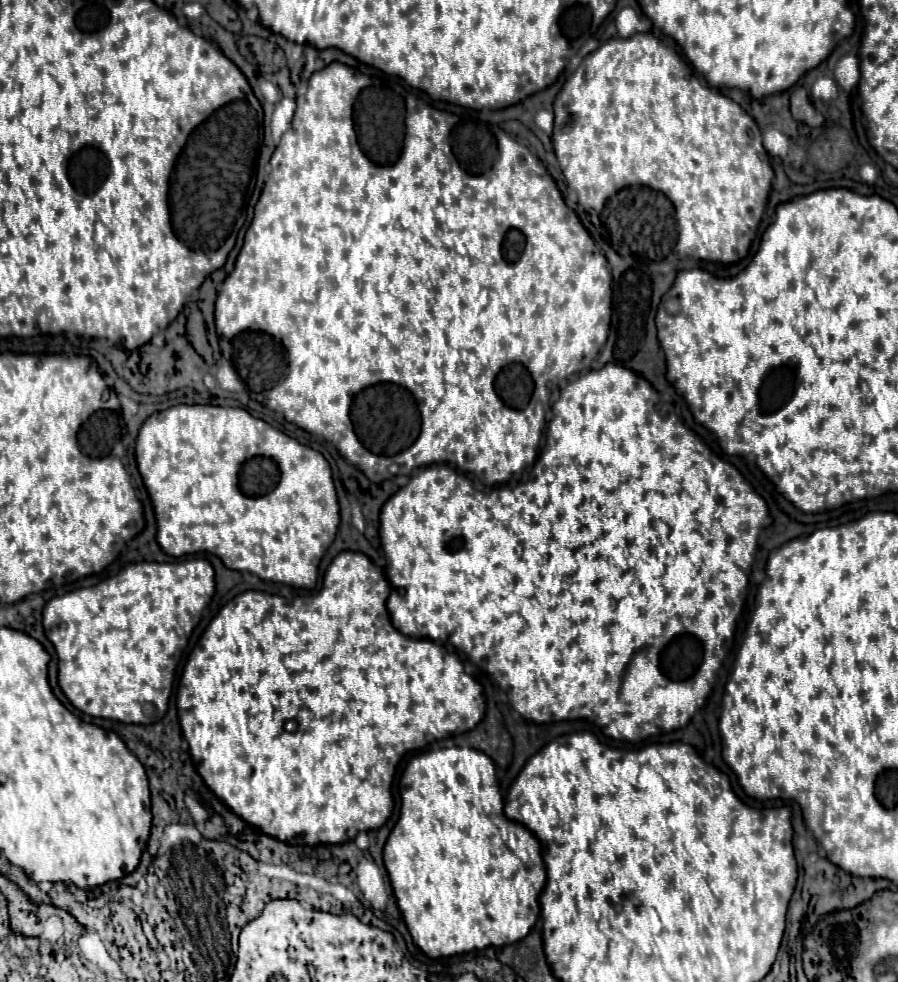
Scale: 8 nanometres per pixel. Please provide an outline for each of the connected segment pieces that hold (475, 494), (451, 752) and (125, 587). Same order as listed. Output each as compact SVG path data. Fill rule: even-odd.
M606 364L560 390L560 398L552 406L546 434L536 450L536 460L532 462L532 468L526 468L520 474L516 486L504 484L490 494L484 494L454 468L440 464L422 468L408 486L386 500L380 512L378 530L380 544L386 552L386 576L392 588L386 608L400 634L428 638L440 644L448 642L466 654L472 664L488 672L506 694L510 694L510 690L520 690L520 716L524 720L548 724L588 718L608 738L642 742L650 736L684 728L704 704L704 694L708 696L712 680L722 664L718 652L724 642L732 638L736 616L744 604L758 534L770 522L766 502L750 488L736 468L712 454L694 432L676 420L672 404L662 402L650 382L628 368Z
M442 748L442 750L434 750L434 752L422 752L420 756L414 756L408 762L406 770L402 772L400 818L398 818L396 826L392 828L388 842L384 846L384 866L390 876L390 884L392 884L392 892L394 892L398 910L406 922L406 928L408 928L416 948L422 950L430 958L456 956L456 954L466 954L472 950L484 950L488 946L514 944L514 942L522 940L538 920L538 914L540 914L538 896L546 884L546 868L544 868L544 862L540 856L540 842L532 836L532 832L528 832L528 828L508 820L502 812L502 806L504 804L502 804L502 796L500 796L498 782L496 782L496 770L494 770L492 760L484 752L478 752L472 748Z
M204 558L184 562L138 562L126 566L116 576L96 586L70 591L52 598L42 610L46 638L58 654L58 686L70 704L96 718L118 720L124 724L154 724L168 708L176 654L182 652L188 634L214 594L214 570Z

